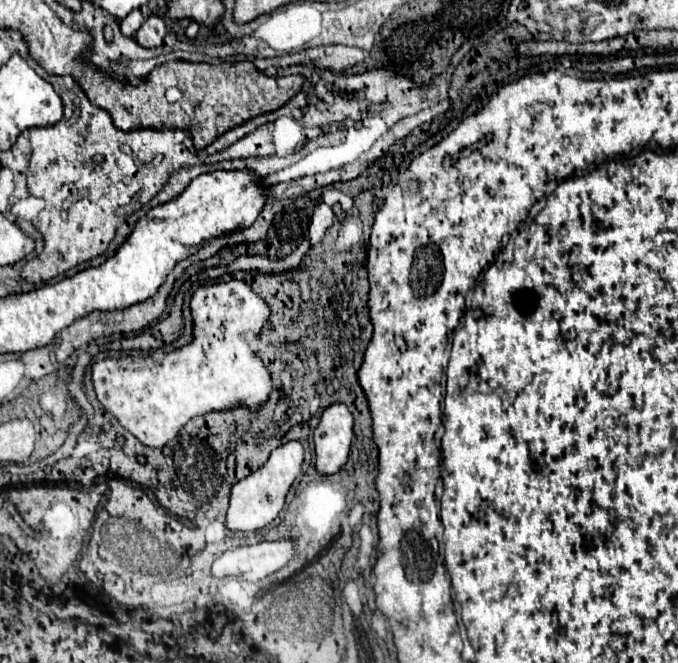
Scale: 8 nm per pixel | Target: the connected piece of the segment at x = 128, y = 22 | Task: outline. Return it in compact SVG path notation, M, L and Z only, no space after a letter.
M134 9L132 13L128 13L128 15L120 21L120 27L122 27L122 33L124 33L124 35L132 37L132 35L140 29L142 23L144 23L144 17L142 17L140 9Z

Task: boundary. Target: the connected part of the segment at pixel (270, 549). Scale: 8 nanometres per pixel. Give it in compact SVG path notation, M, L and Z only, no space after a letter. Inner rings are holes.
M290 539L262 541L250 547L236 547L218 557L212 565L214 577L236 575L246 581L262 581L286 567L296 557L296 545Z

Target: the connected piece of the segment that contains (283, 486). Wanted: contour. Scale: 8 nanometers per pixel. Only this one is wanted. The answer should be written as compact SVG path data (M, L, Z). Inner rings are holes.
M290 441L290 443L274 449L270 459L256 473L238 481L232 487L232 495L230 495L230 507L228 507L228 515L226 515L228 529L256 531L256 529L262 529L268 523L272 523L278 517L278 513L284 509L284 499L290 491L290 485L300 475L302 463L304 463L304 447L300 445L300 441Z

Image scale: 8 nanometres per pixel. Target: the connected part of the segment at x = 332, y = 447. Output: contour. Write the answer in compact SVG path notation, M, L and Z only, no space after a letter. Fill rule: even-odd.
M344 403L330 405L316 427L314 445L316 445L316 469L322 475L338 473L340 467L348 461L350 443L352 443L354 417Z

